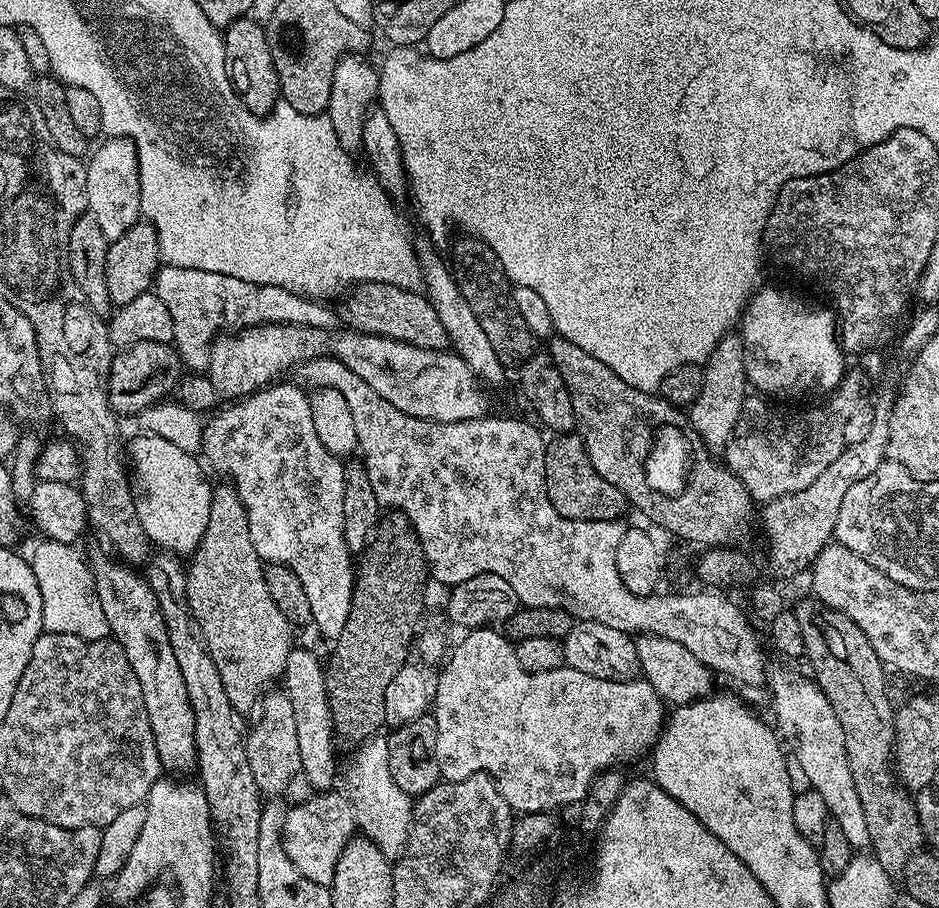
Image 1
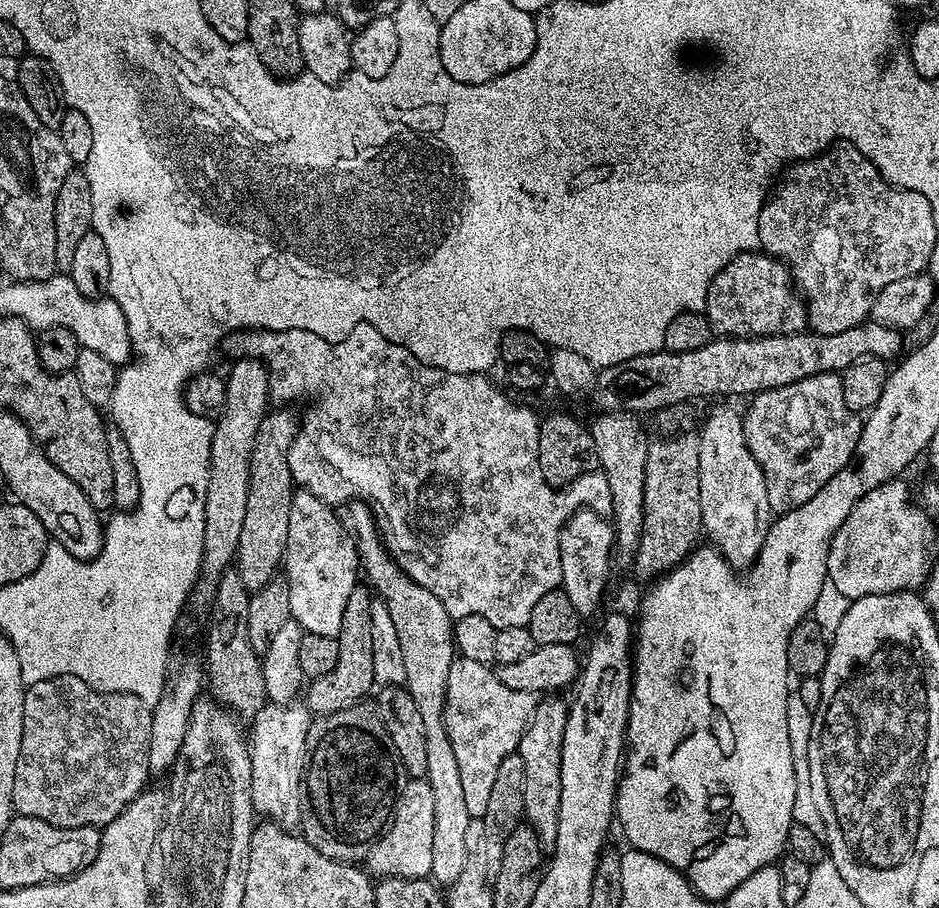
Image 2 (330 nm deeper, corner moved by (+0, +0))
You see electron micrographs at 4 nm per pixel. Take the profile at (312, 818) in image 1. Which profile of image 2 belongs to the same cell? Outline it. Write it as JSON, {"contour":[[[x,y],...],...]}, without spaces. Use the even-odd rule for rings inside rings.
{"contour":[[[412,778],[407,782],[409,784],[399,789],[394,801],[390,823],[385,827],[379,839],[367,849],[369,852],[366,868],[373,877],[412,876],[416,880],[431,877],[434,862],[434,790],[430,790],[428,781],[424,778]]]}

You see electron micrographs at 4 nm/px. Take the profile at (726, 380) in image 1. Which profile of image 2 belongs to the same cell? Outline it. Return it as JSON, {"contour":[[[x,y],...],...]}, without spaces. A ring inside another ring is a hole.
{"contour":[[[763,250],[738,254],[718,270],[704,312],[713,333],[720,336],[781,336],[808,328],[808,305],[792,283],[791,270]]]}

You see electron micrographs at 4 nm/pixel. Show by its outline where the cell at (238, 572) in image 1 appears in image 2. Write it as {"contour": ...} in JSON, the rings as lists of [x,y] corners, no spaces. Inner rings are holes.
{"contour":[[[276,406],[264,413],[254,450],[250,458],[250,494],[246,494],[246,519],[238,538],[234,571],[249,590],[261,588],[277,575],[286,550],[286,534],[290,530],[290,502],[294,491],[288,451],[298,431],[297,413]]]}

